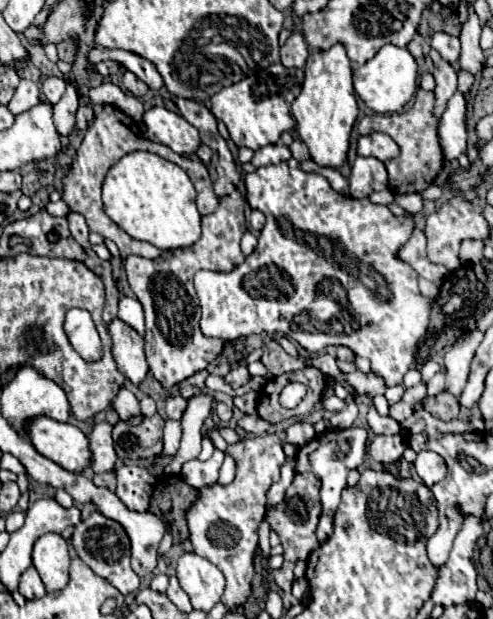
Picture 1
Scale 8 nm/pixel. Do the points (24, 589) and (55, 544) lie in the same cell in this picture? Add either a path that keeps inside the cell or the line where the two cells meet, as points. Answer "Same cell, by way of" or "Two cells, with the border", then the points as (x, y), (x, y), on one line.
Two cells, with the border (32, 566), (35, 566), (35, 569), (39, 572), (39, 575), (43, 580), (43, 585), (45, 585), (45, 589), (48, 592)

